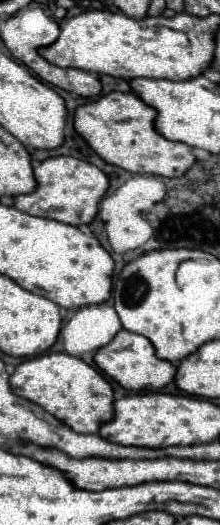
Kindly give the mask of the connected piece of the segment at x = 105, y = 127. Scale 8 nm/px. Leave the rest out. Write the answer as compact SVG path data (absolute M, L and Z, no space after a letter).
M110 92L94 102L86 102L74 112L74 130L108 164L132 174L154 174L176 178L192 164L192 148L182 142L170 142L154 130L156 112L132 92Z

